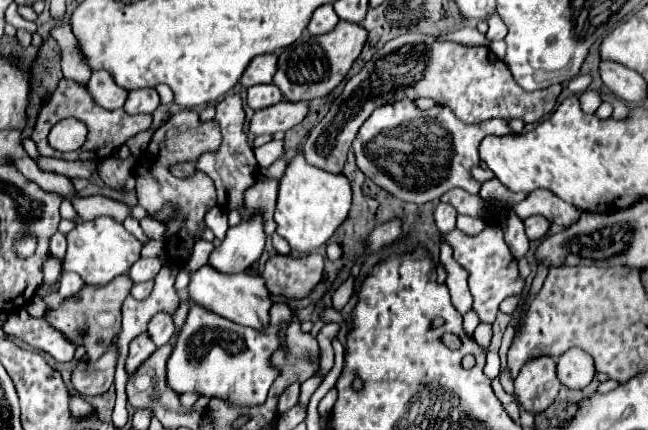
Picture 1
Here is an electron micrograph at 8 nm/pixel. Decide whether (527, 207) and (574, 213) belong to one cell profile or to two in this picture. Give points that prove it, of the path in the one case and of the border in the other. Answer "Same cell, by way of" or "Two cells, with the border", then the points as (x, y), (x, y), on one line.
Same cell, by way of (550, 199)

